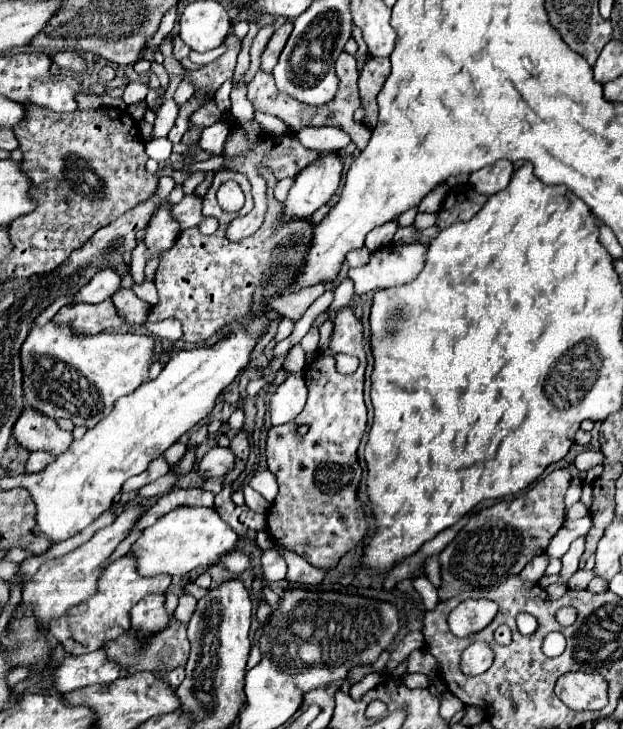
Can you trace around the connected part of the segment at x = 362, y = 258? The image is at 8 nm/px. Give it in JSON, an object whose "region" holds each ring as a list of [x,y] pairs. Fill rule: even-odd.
{"region":[[[368,248],[352,250],[352,252],[348,254],[348,258],[346,258],[346,262],[348,262],[350,268],[354,268],[354,266],[362,266],[362,264],[368,264],[368,260],[370,260],[370,252],[368,252]]]}

